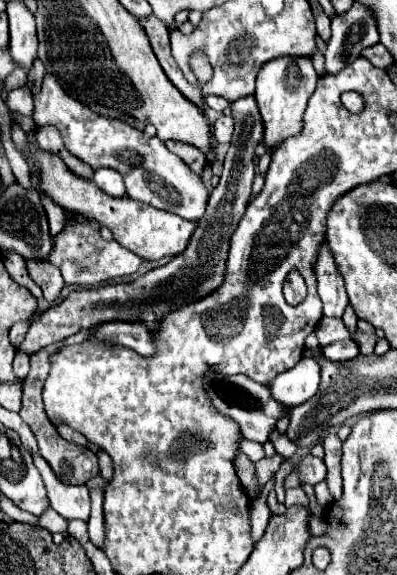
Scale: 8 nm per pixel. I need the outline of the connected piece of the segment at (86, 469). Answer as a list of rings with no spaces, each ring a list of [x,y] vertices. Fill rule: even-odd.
[[[65,342],[59,344],[51,344],[45,350],[39,350],[37,354],[31,356],[31,372],[27,374],[27,378],[23,380],[23,406],[19,410],[19,416],[23,418],[25,424],[29,424],[29,428],[33,430],[37,442],[39,442],[39,452],[41,456],[47,460],[47,464],[51,466],[53,474],[63,482],[63,484],[71,484],[71,486],[81,486],[85,484],[89,478],[99,474],[99,466],[97,466],[97,456],[85,448],[85,446],[77,446],[67,442],[65,438],[59,436],[59,432],[55,430],[55,426],[51,424],[51,420],[47,418],[45,410],[43,410],[43,400],[41,400],[41,390],[43,390],[43,382],[49,374],[49,360],[53,356],[53,352],[57,352],[61,346],[65,346]]]

